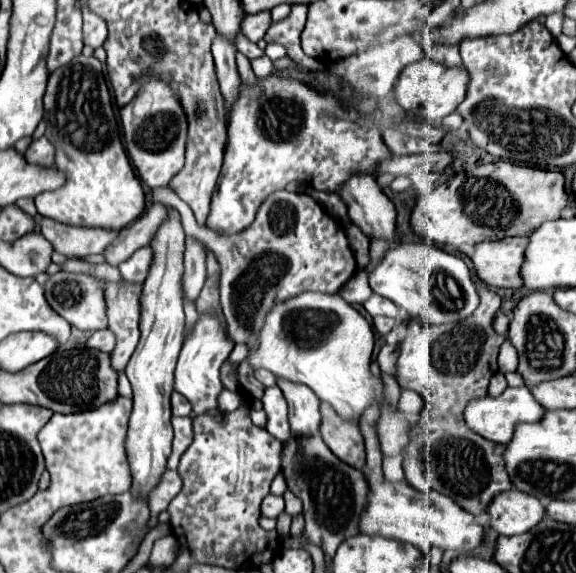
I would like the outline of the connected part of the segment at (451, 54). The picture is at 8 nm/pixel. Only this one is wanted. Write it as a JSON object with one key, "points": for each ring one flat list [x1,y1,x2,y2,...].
{"points":[[430,32,424,34,422,46,424,46,424,52,426,52,432,60,444,62,444,64,450,66,450,68,456,66,456,64,462,64,462,58,460,58,460,54,458,54,458,46,432,46,432,38,428,38,428,34,430,34]]}

